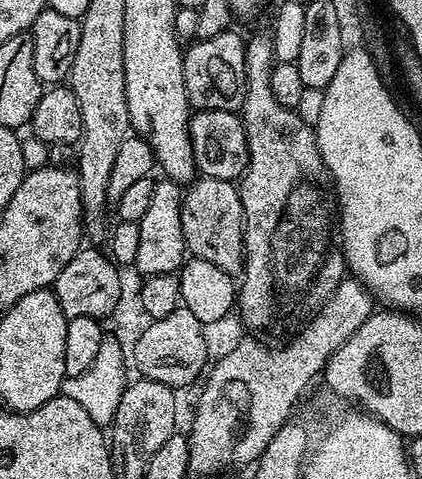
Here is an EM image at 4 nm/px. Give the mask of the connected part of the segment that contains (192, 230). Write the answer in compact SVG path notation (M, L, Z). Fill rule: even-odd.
M200 175L183 194L181 234L185 234L185 246L194 259L213 262L238 277L243 270L243 207L238 187L229 180Z

